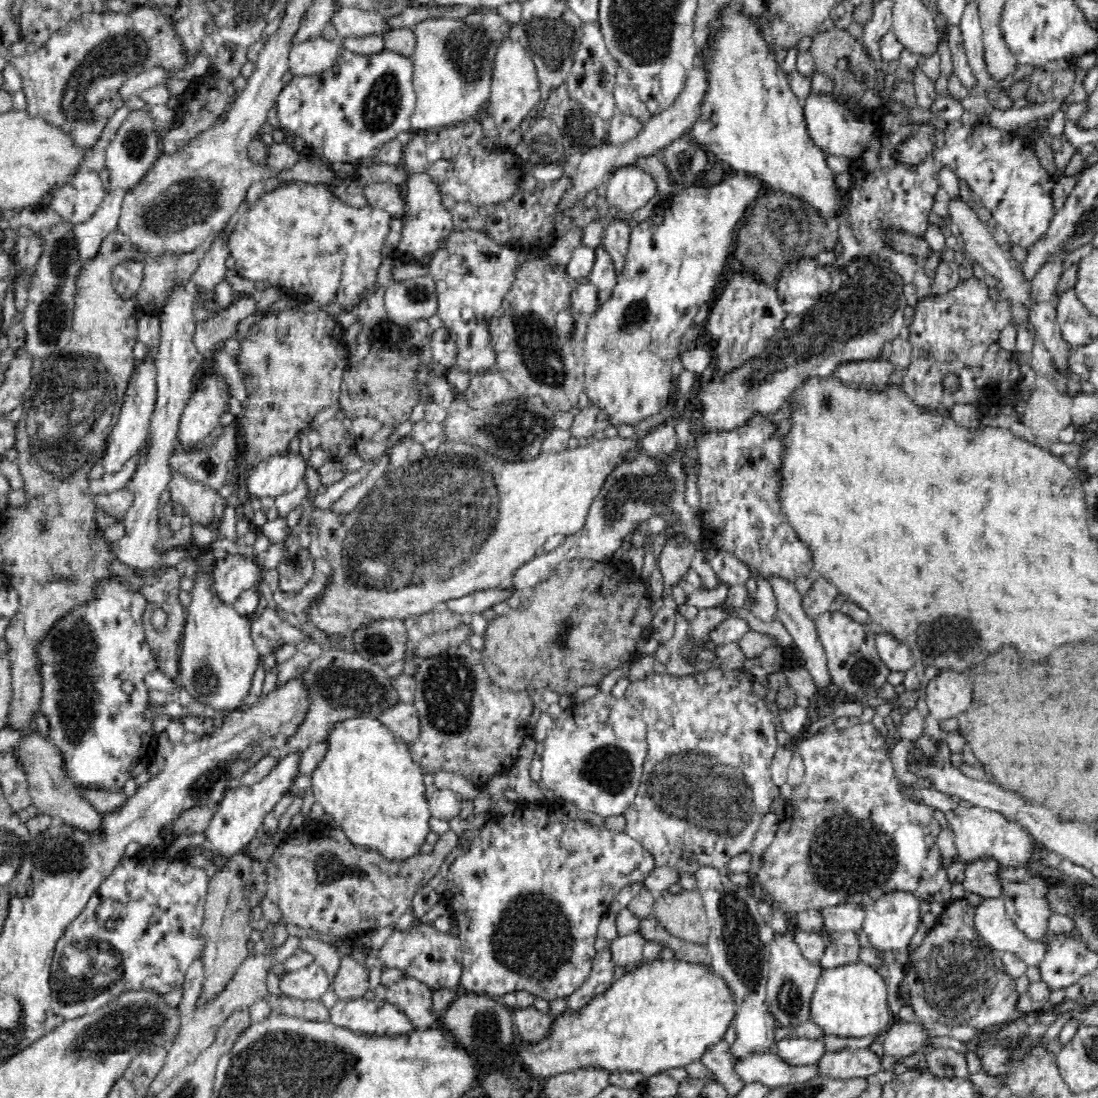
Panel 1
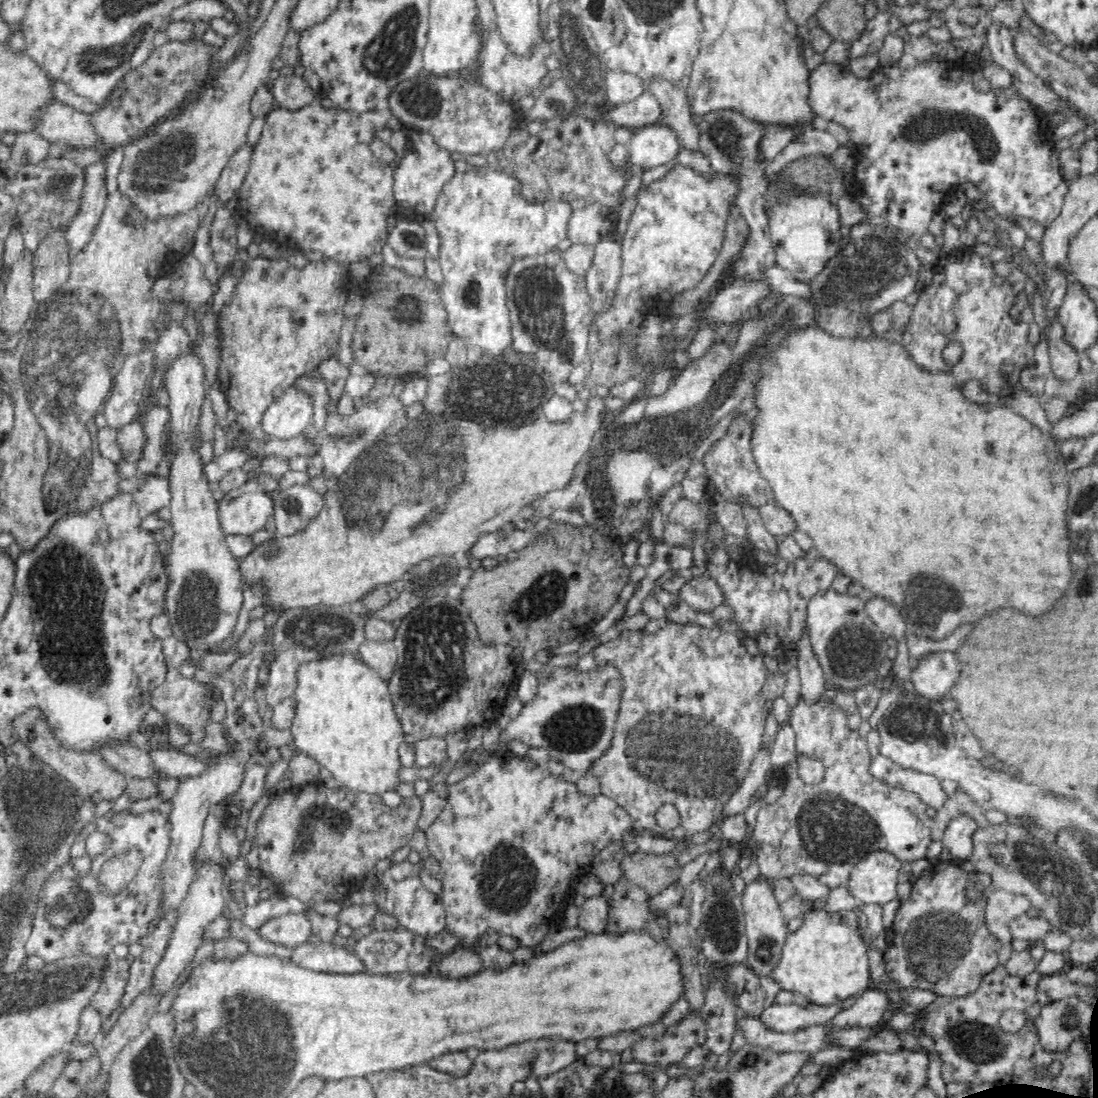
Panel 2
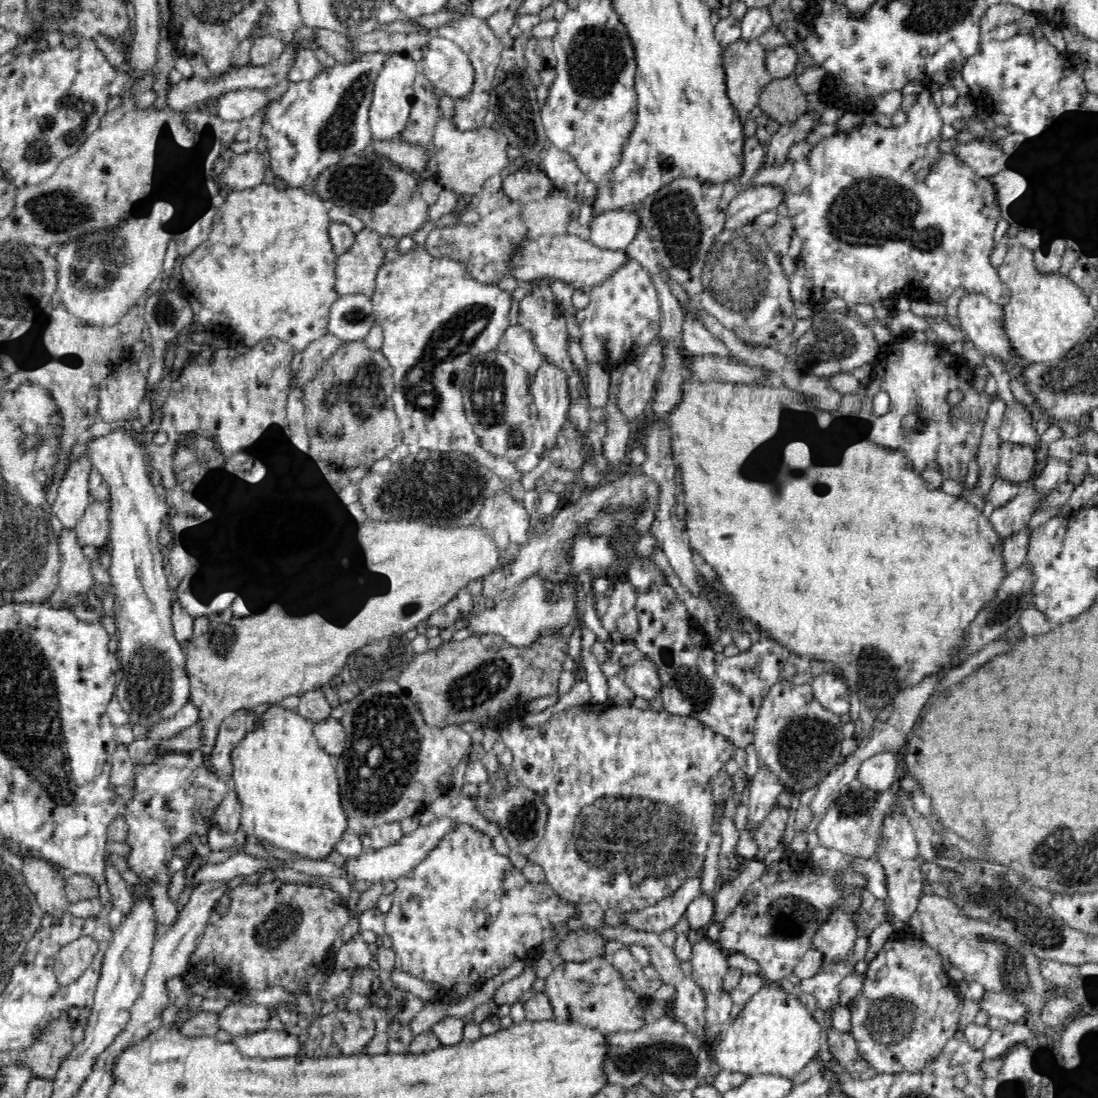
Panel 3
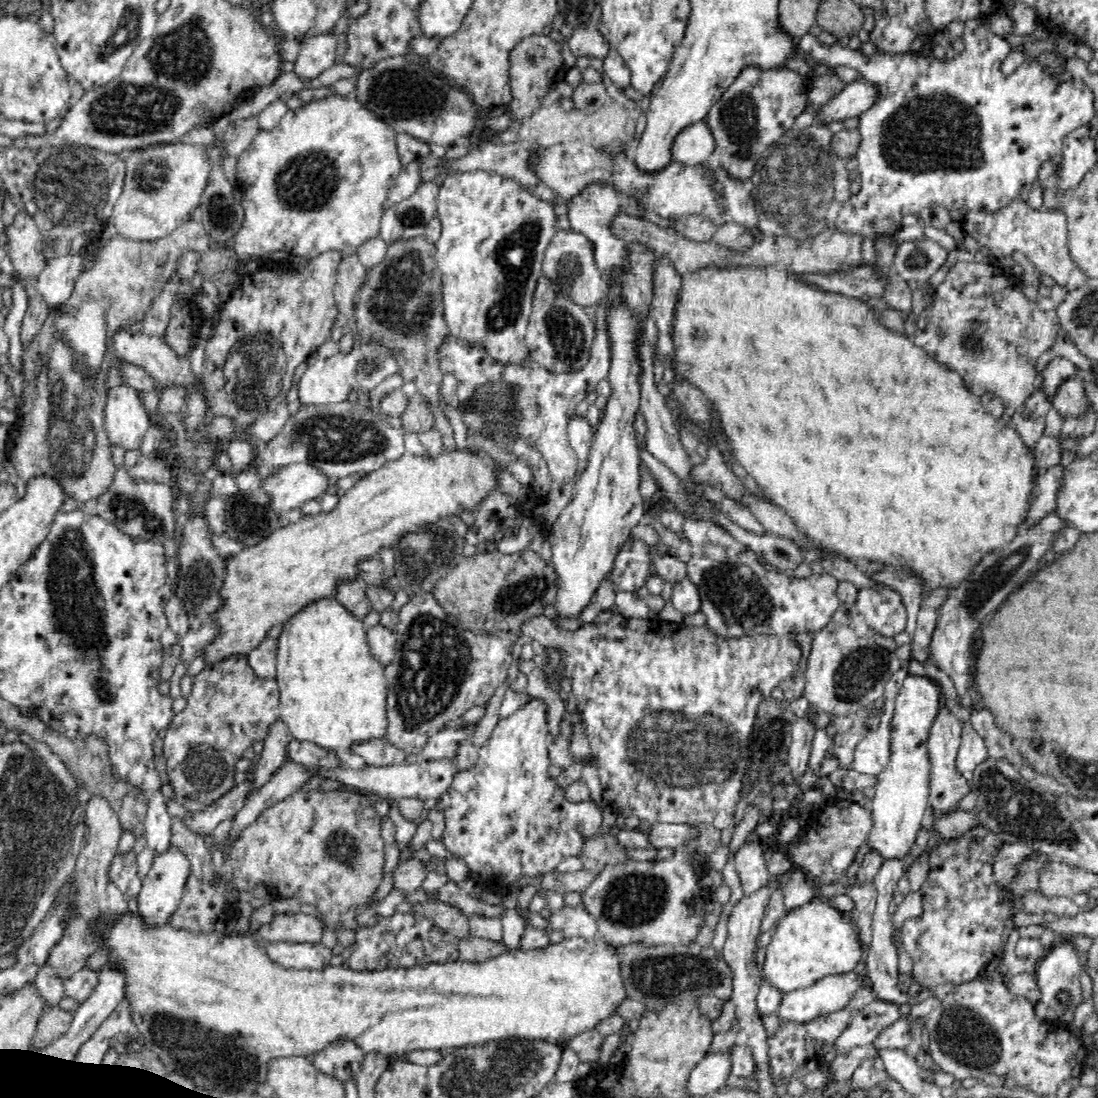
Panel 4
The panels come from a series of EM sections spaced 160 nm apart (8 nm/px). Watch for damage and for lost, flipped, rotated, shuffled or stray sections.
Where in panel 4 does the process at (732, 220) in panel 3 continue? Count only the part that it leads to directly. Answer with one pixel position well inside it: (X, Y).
(854, 100)

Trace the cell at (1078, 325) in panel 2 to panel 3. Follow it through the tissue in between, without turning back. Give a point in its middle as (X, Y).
(1019, 426)

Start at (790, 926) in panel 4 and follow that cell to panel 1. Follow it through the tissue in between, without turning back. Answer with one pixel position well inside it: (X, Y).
(851, 1001)

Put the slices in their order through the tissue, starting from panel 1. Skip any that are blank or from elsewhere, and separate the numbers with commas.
1, 2, 3, 4

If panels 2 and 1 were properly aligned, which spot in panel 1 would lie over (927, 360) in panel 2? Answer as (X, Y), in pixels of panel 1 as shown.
(925, 389)

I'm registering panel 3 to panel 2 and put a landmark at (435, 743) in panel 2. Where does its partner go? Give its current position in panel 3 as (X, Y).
(389, 828)

